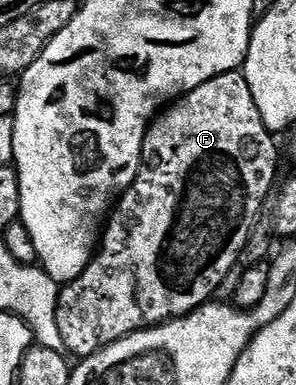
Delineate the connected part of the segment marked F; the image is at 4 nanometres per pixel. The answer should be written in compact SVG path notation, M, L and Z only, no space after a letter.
M231 70L222 76L214 76L214 80L206 80L198 88L177 98L163 112L151 119L148 134L142 144L142 156L140 157L140 171L130 184L125 194L120 195L106 225L102 230L102 237L98 243L98 249L92 256L92 262L74 281L67 283L61 289L60 299L56 315L58 316L58 332L62 332L62 344L73 359L83 360L94 356L100 350L105 350L110 344L122 340L139 330L148 330L151 326L161 326L163 322L171 322L174 318L184 318L192 314L202 305L205 305L217 297L222 280L231 270L237 269L240 254L246 248L248 238L252 231L257 229L256 217L264 206L264 201L273 193L276 182L276 165L280 162L280 154L276 151L277 139L271 130L262 124L262 112L258 112L258 104L254 104L254 96L250 96L250 84L246 84L243 73L240 70Z

